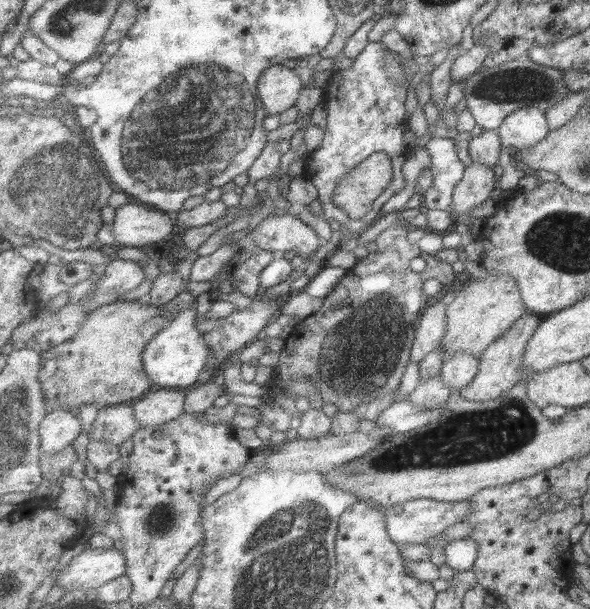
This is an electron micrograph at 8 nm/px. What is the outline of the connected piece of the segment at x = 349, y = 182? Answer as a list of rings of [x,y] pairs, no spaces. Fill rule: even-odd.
[[[375,153],[366,158],[361,165],[357,165],[337,186],[333,203],[341,208],[349,220],[357,221],[371,209],[371,204],[381,196],[383,191],[393,180],[393,162],[387,153]]]

